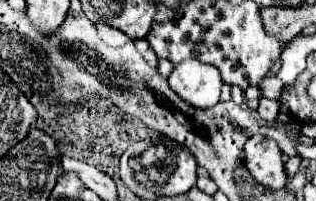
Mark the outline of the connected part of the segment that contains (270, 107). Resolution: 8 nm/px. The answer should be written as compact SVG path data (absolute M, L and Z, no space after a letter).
M260 99L260 107L258 107L258 113L260 117L266 121L266 123L274 123L276 117L278 117L278 107L280 103L278 101L270 101L270 99Z

